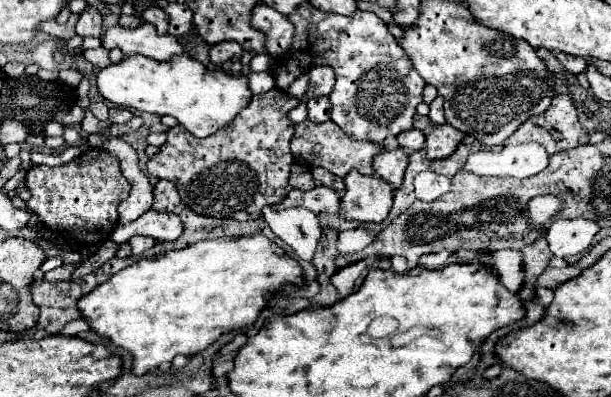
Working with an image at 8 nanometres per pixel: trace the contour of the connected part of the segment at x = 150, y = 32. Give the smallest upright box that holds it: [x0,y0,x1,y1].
[103,22,185,60]

